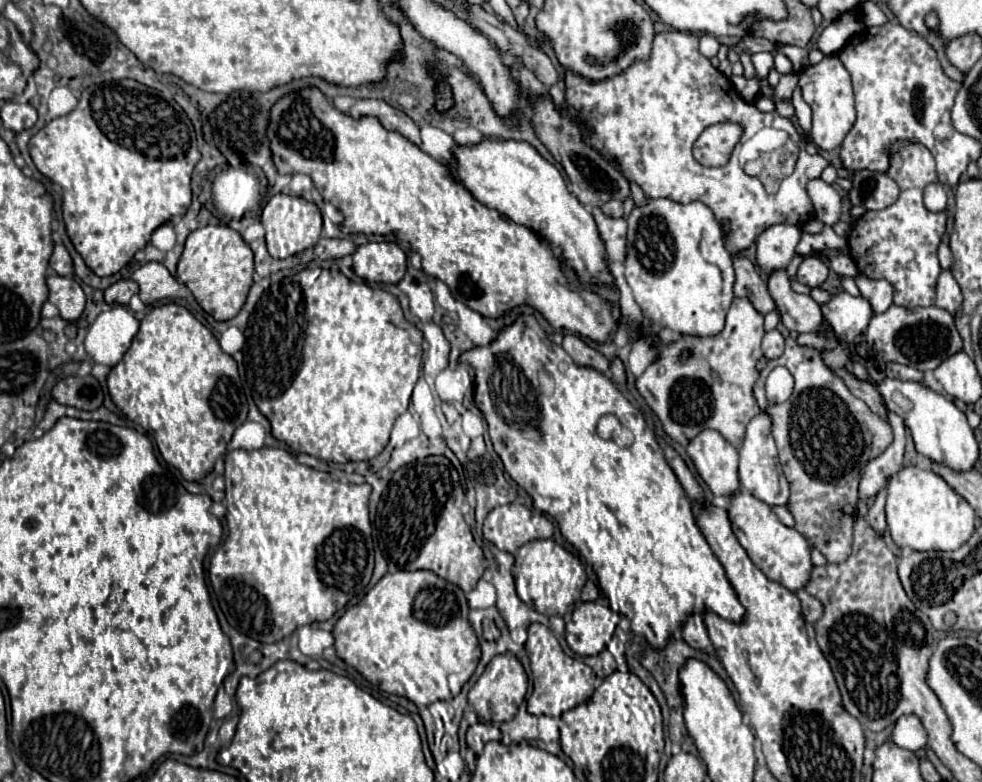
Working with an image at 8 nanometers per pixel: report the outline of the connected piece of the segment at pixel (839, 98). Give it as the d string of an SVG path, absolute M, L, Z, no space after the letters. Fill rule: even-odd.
M827 55L821 63L807 67L799 77L799 87L803 91L803 99L813 109L813 143L825 151L831 151L841 145L843 137L849 133L855 123L855 105L853 105L853 85L847 69L837 59L837 55Z

